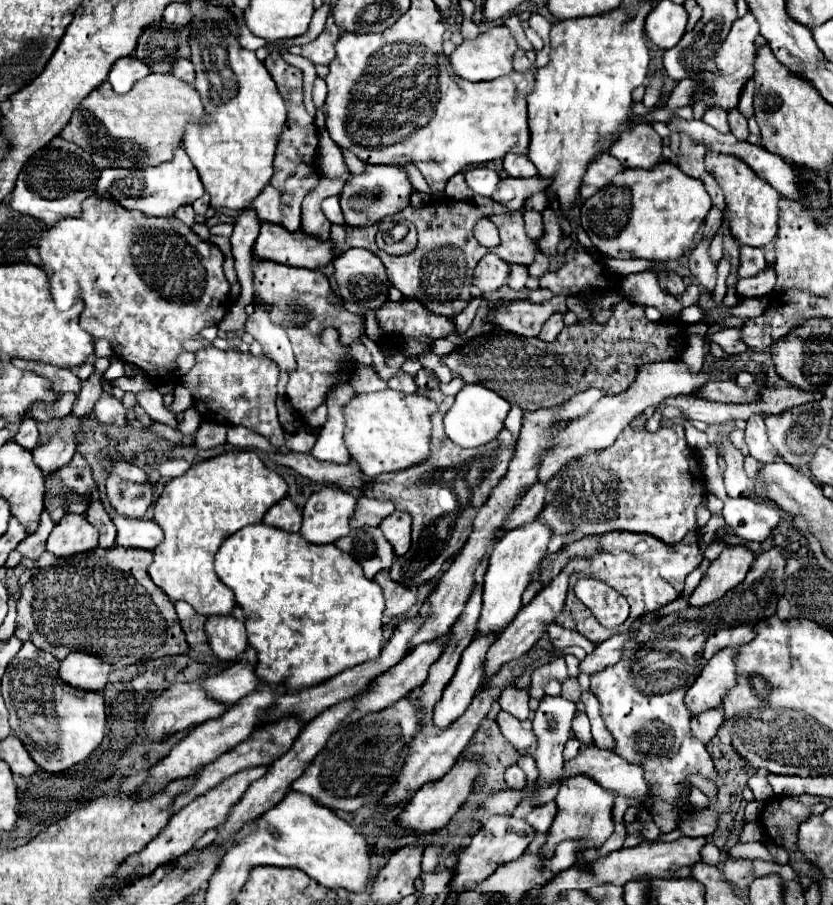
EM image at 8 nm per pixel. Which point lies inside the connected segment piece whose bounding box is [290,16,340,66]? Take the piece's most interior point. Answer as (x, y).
(320, 51)

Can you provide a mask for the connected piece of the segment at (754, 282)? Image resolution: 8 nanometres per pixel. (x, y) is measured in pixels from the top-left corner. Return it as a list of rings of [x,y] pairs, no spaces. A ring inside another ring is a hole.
[[[768,266],[758,276],[740,280],[736,286],[736,296],[742,302],[748,298],[762,298],[764,294],[770,294],[774,290],[774,282],[776,282],[776,272],[772,266]]]

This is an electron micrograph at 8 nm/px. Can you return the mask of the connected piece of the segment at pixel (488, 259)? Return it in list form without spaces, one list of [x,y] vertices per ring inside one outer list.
[[[486,254],[476,266],[472,284],[478,286],[484,294],[496,292],[504,286],[508,272],[510,272],[510,266],[504,260],[500,260],[496,254]]]

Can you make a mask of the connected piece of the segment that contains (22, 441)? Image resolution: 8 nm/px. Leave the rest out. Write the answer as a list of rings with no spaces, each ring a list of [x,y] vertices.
[[[24,420],[24,422],[20,424],[20,430],[18,430],[18,434],[14,436],[14,440],[16,440],[20,446],[24,446],[24,448],[34,450],[34,448],[38,446],[38,428],[36,428],[36,422],[34,422],[34,420]]]

